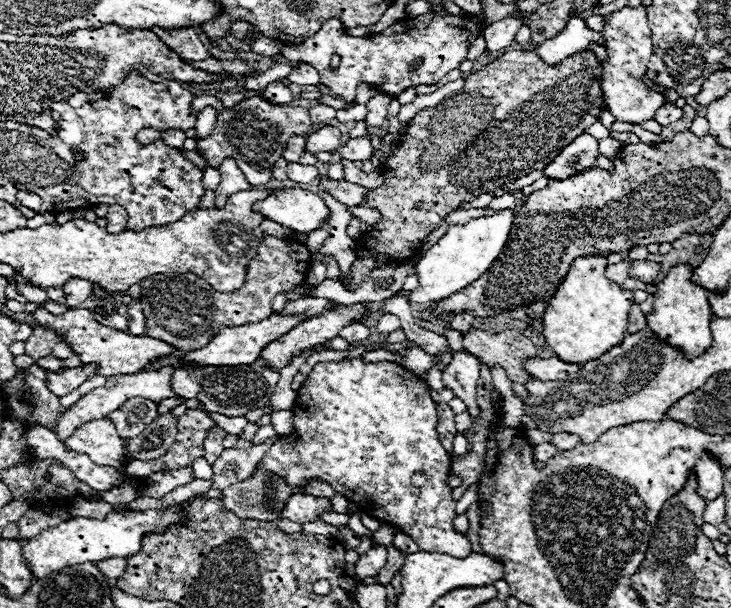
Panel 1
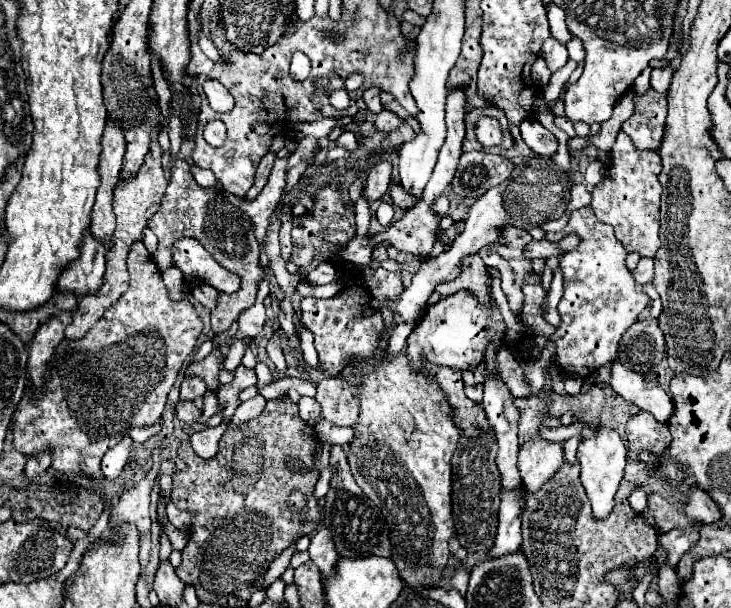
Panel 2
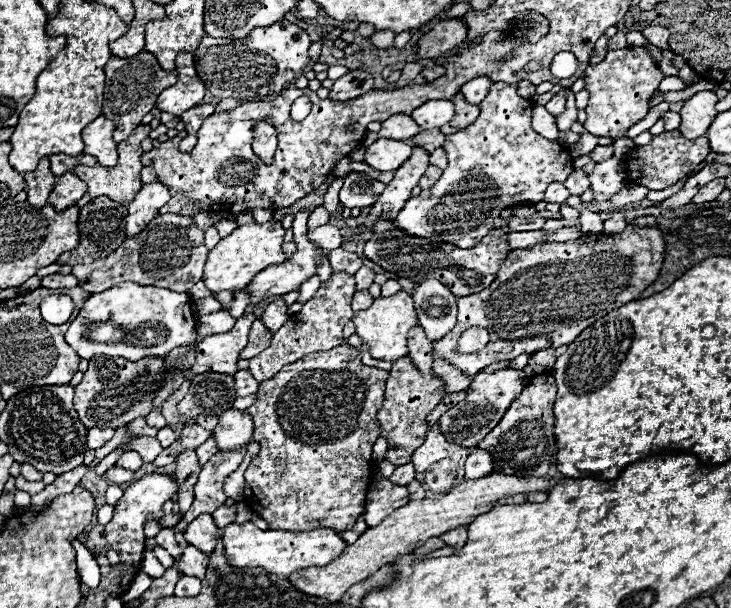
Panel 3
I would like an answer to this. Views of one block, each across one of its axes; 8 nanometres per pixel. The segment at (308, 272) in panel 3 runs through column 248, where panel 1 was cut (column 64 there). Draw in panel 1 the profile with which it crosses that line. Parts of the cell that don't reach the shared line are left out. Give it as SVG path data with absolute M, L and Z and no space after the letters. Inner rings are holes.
M70 278L62 290L66 296L66 304L70 308L78 308L82 302L86 302L92 296L92 282L82 278Z

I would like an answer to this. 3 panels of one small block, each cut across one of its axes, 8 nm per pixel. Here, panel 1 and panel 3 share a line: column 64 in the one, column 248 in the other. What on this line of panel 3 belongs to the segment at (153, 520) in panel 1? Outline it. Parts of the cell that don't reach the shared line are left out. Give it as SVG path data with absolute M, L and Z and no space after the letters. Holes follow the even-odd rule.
M252 522L228 524L224 528L224 556L230 566L236 568L264 568L280 578L308 566L326 566L332 558L338 558L344 550L344 540L334 530L314 530L314 532L284 532L284 530L260 530Z

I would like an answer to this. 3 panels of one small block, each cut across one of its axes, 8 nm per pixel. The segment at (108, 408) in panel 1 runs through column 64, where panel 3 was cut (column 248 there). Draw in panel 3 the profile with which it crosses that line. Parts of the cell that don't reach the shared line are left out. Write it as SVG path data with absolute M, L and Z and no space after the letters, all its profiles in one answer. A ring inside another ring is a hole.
M228 408L218 416L218 426L214 428L214 438L220 450L234 450L250 442L254 432L252 416L246 410Z

